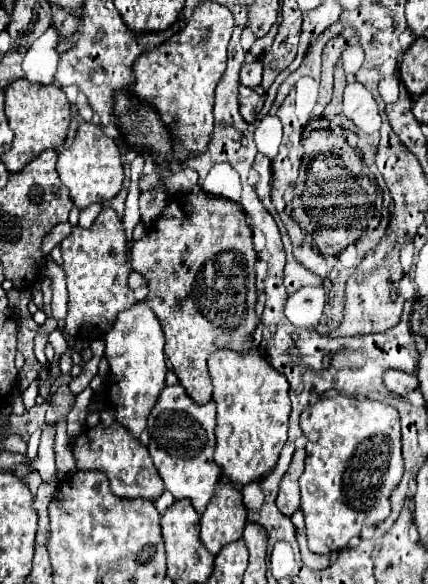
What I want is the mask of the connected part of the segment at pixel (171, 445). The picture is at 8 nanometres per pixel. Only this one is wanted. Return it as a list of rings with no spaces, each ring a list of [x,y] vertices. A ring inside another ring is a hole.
[[[174,384],[174,386],[166,386],[156,402],[156,406],[150,412],[150,420],[148,420],[148,434],[150,434],[150,444],[148,450],[154,458],[154,466],[160,472],[160,478],[164,480],[166,490],[176,498],[188,498],[194,506],[194,510],[198,514],[202,514],[214,494],[216,482],[220,478],[220,468],[214,462],[214,428],[216,428],[216,408],[214,402],[208,402],[204,406],[194,404],[194,400],[190,400],[190,396],[184,394],[184,388]]]

